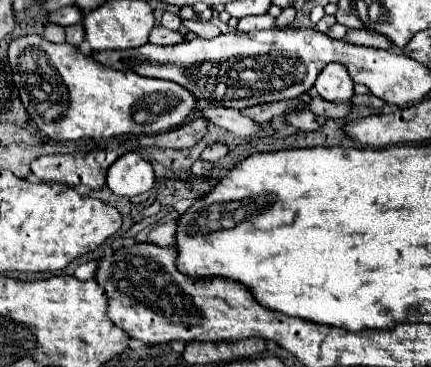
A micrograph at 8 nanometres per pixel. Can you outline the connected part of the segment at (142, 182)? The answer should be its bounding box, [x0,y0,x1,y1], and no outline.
[106,151,156,197]

